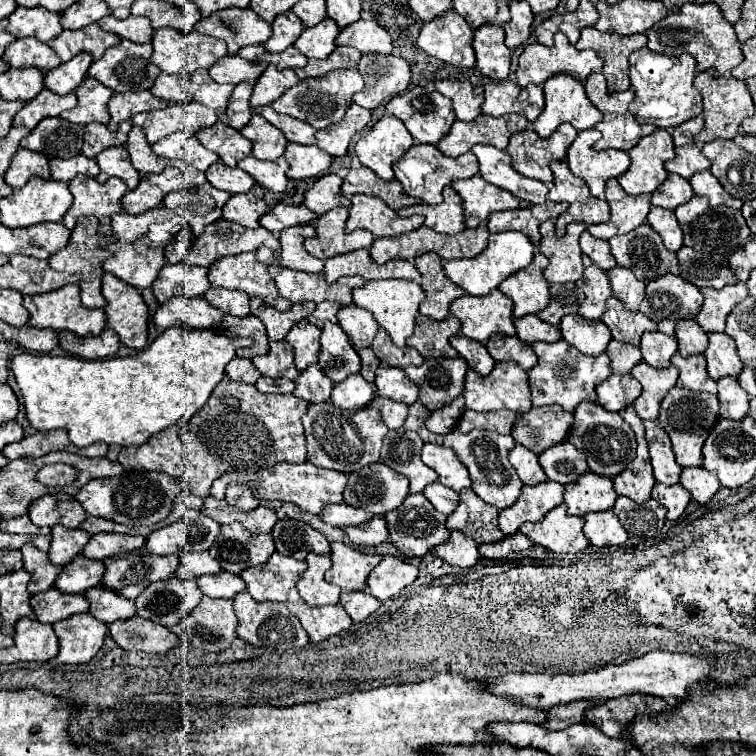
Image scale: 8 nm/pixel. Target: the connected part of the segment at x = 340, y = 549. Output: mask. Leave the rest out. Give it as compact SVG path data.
M344 543L330 545L332 567L326 571L326 581L338 585L342 591L364 591L366 577L382 561L378 553L362 553Z

